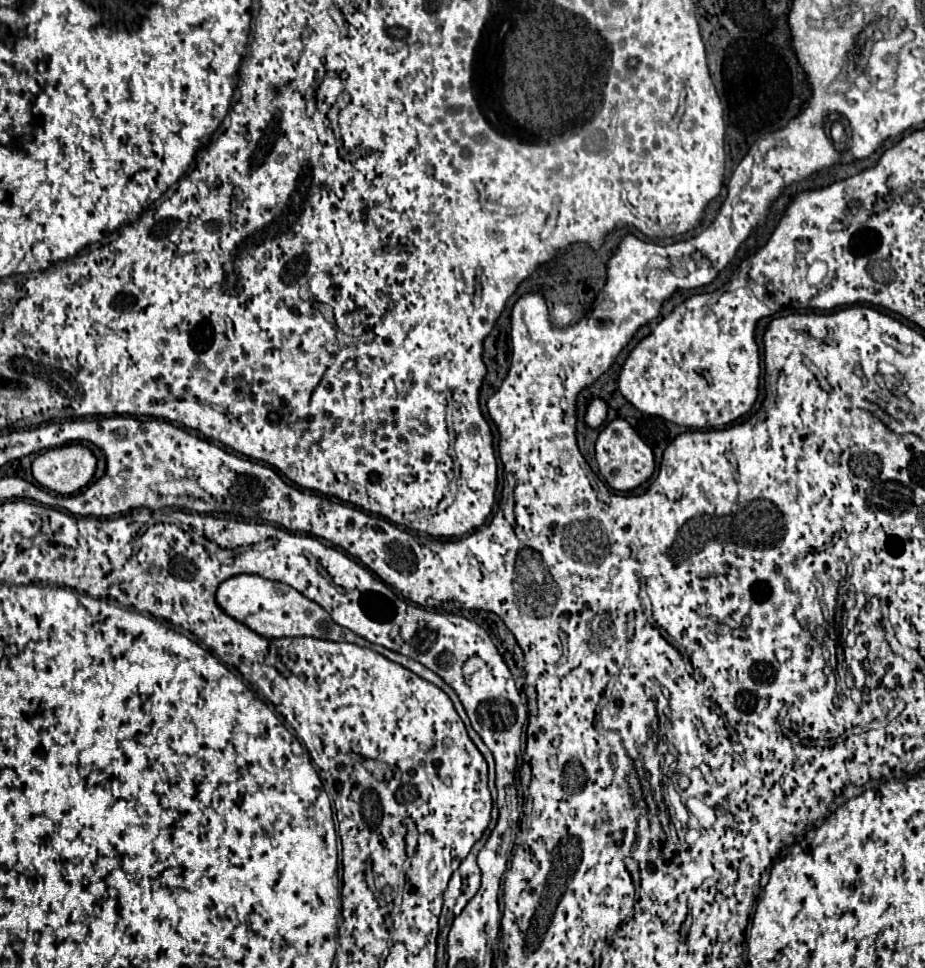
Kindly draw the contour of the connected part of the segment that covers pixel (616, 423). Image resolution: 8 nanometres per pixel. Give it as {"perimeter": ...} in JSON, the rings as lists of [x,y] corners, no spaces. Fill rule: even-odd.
{"perimeter":[[[622,418],[612,420],[598,436],[596,440],[596,460],[600,474],[606,478],[606,482],[620,492],[630,492],[644,484],[654,474],[654,452],[652,448],[636,434],[636,430]]]}

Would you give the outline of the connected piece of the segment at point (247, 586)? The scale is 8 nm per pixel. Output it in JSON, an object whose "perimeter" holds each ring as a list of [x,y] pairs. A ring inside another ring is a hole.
{"perimeter":[[[238,574],[238,576],[232,576],[228,580],[224,580],[218,590],[216,590],[216,602],[218,606],[228,614],[232,616],[234,620],[238,620],[240,624],[248,626],[252,632],[264,636],[264,638],[292,638],[292,636],[312,636],[312,638],[322,638],[322,640],[334,640],[334,642],[352,642],[356,646],[366,646],[370,650],[376,650],[378,654],[386,656],[388,660],[396,662],[396,664],[402,664],[404,668],[416,672],[418,676],[422,676],[424,680],[436,684],[438,688],[442,688],[444,692],[448,692],[454,700],[456,700],[456,694],[454,690],[438,676],[434,674],[432,670],[428,670],[426,666],[422,666],[420,662],[408,658],[408,656],[402,656],[398,652],[392,652],[384,646],[376,646],[360,636],[356,636],[354,632],[350,632],[348,628],[342,628],[338,626],[330,614],[318,606],[316,602],[308,600],[304,594],[300,594],[298,590],[294,590],[292,586],[284,584],[284,582],[276,582],[276,580],[268,580],[268,578],[262,578],[258,574]]]}

